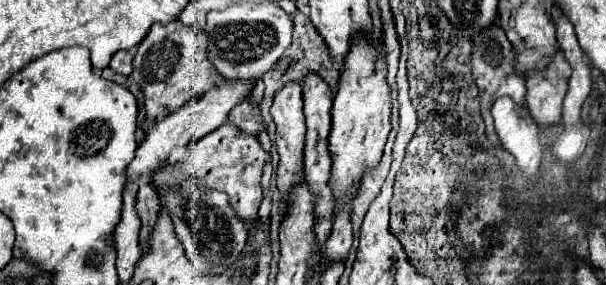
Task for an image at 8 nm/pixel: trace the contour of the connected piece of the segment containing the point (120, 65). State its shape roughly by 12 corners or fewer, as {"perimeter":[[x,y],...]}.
{"perimeter":[[136,47],[114,53],[110,69],[128,77]]}

